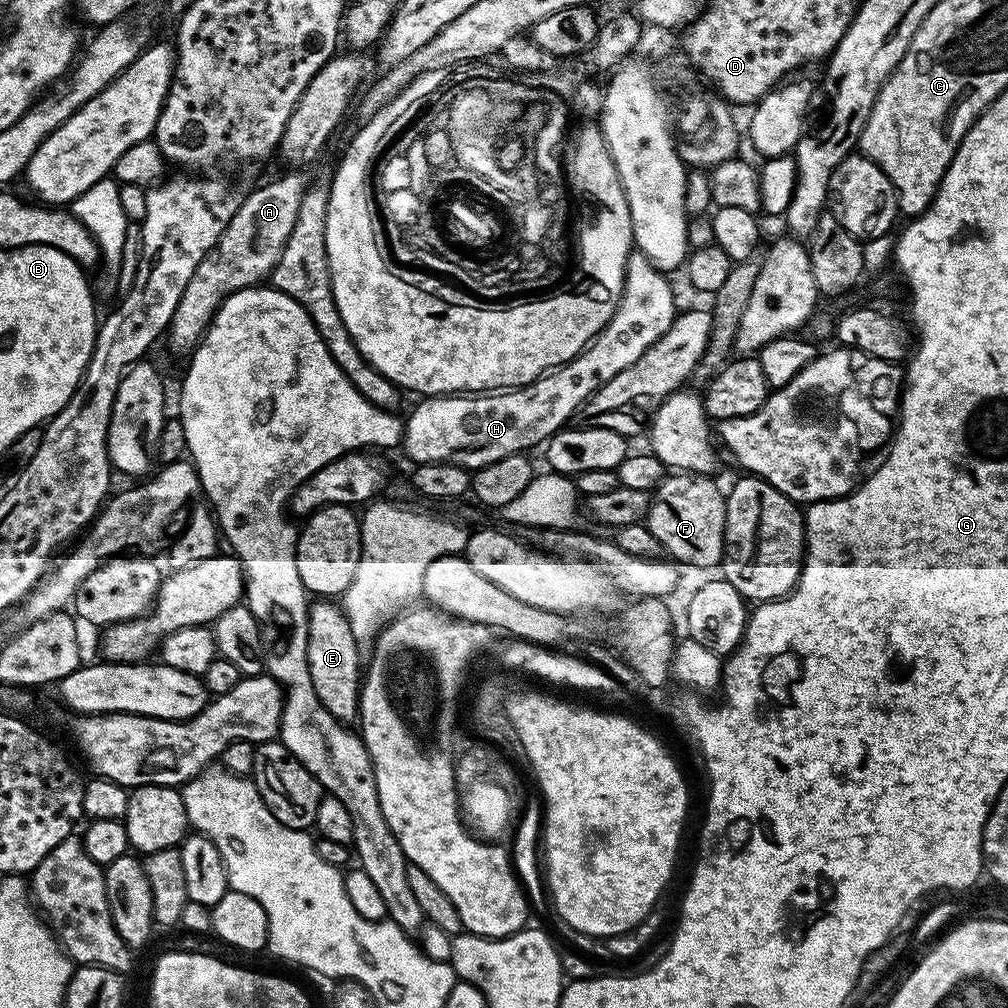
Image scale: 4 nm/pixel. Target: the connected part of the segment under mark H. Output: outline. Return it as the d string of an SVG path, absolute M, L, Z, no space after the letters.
M638 250L628 255L624 289L616 304L616 313L606 322L604 329L599 332L592 343L580 352L570 362L561 368L554 368L544 373L534 382L525 384L522 388L509 388L483 394L449 394L446 396L429 396L421 399L420 405L404 420L404 439L402 452L412 459L413 465L442 462L443 464L461 464L463 468L475 470L490 462L498 462L498 458L518 456L527 453L527 448L535 444L543 445L554 433L560 431L575 417L580 408L596 391L614 374L622 374L626 366L634 366L666 330L674 323L678 315L676 308L676 292L667 275L646 259Z

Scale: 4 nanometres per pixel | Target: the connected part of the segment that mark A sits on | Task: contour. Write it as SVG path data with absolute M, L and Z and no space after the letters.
M299 171L289 172L292 172L289 176L272 180L254 189L249 196L245 195L222 238L210 250L210 254L198 262L198 270L194 270L194 278L190 278L182 294L182 302L178 302L178 310L174 310L174 318L168 324L166 341L174 351L191 353L204 337L204 331L210 326L224 299L243 288L263 285L271 277L278 258L282 258L290 230L294 230L298 206L302 206L306 191L306 183L296 173Z

